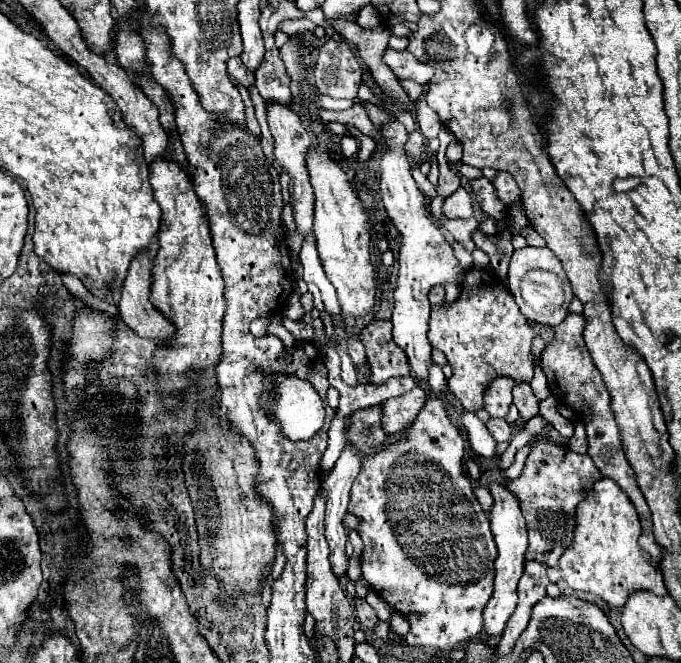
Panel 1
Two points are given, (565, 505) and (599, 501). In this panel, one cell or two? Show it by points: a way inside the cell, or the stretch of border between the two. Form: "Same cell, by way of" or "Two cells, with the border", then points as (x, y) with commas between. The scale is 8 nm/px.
Two cells, with the border (561, 560), (562, 554), (565, 554), (565, 551), (570, 547), (574, 539), (574, 528), (577, 527), (577, 507), (589, 497), (593, 487), (603, 477)

